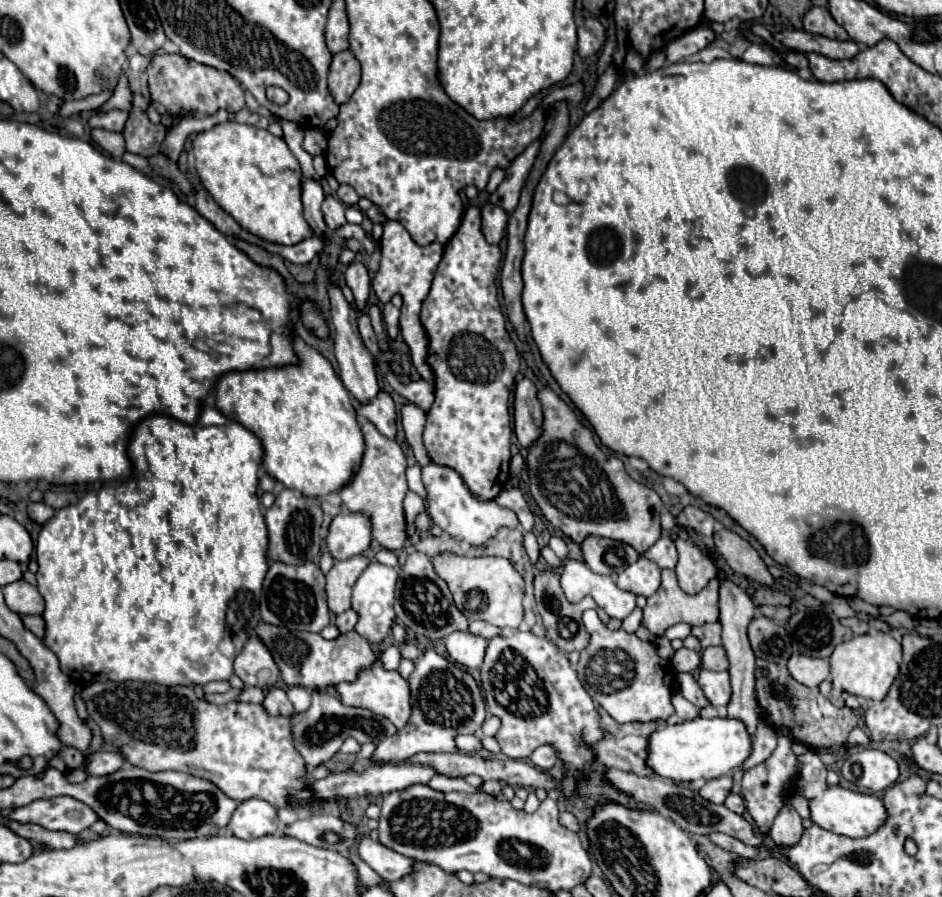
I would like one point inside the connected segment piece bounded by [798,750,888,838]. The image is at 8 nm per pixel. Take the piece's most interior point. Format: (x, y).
(853, 814)

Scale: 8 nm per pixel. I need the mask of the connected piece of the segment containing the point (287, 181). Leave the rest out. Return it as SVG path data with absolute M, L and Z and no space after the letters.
M224 122L214 126L208 132L200 132L194 142L192 150L196 156L196 172L204 184L204 188L210 192L210 196L218 202L218 206L228 212L244 230L252 232L254 236L276 242L276 244L296 244L304 238L314 236L312 228L302 216L302 170L294 154L290 152L284 138L272 136L268 130L250 126L250 124L238 124L238 122Z

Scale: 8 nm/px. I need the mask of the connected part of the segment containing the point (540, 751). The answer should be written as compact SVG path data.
M544 744L544 746L534 750L530 760L532 760L534 766L538 766L542 770L550 770L554 766L554 762L556 762L556 752L554 752L554 748L550 744Z

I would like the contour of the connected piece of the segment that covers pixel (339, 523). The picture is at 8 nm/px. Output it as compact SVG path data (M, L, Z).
M342 512L328 530L326 548L334 560L348 560L362 554L372 540L372 524L366 514Z

